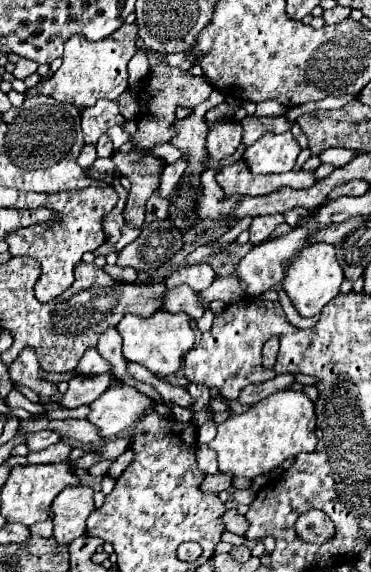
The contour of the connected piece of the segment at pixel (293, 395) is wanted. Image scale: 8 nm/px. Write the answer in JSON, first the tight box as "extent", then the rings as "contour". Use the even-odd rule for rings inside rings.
{"extent":[209,390,315,478],"contour":[[[285,390],[259,400],[243,414],[231,414],[217,426],[217,436],[209,442],[209,448],[217,452],[221,472],[255,478],[279,468],[299,452],[313,452],[315,444],[315,404],[301,390]]]}

